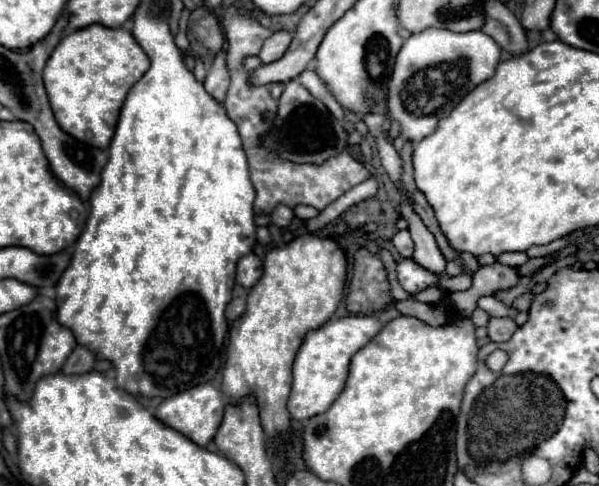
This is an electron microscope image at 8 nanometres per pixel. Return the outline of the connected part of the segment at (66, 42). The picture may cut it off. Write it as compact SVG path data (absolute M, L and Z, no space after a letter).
M87 25L83 29L69 31L53 49L43 69L45 89L57 123L71 137L91 143L93 147L107 149L115 133L125 95L147 69L149 57L139 47L131 31L123 27L109 29L103 25Z

